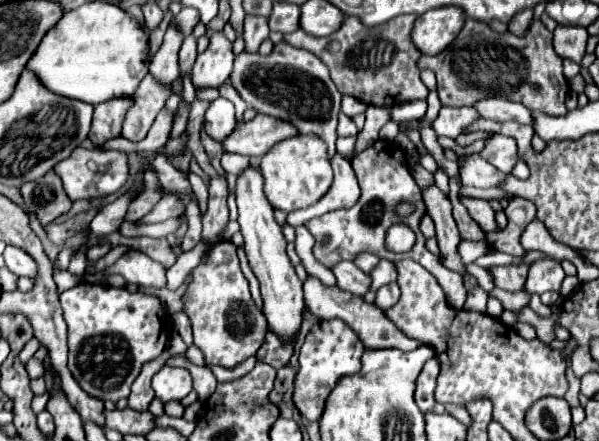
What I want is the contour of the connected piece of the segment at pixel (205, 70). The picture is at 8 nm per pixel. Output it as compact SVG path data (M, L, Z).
M214 32L210 36L210 44L206 52L198 54L194 62L194 68L192 68L194 86L218 88L224 80L228 80L232 72L232 62L234 62L232 42L224 36L224 32Z

